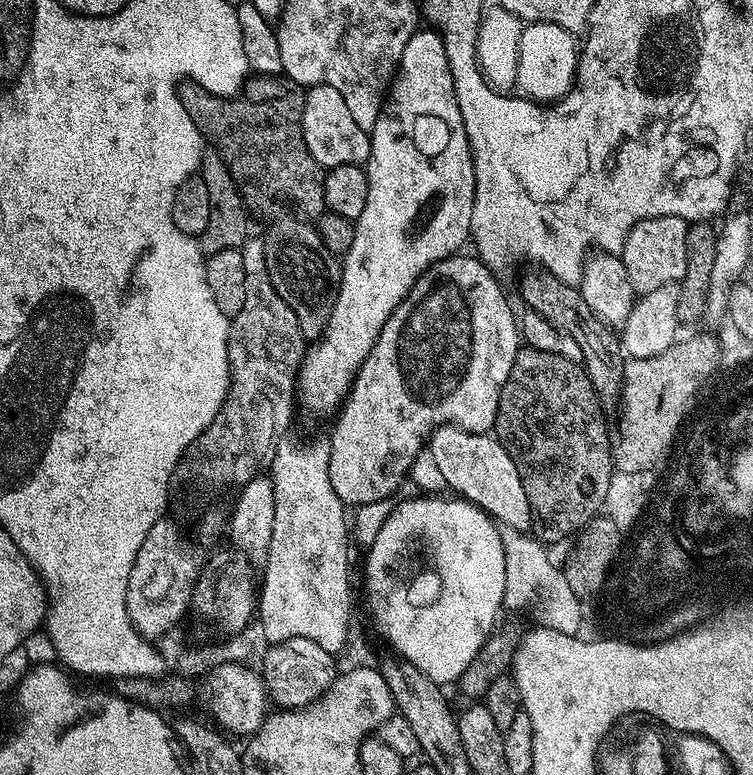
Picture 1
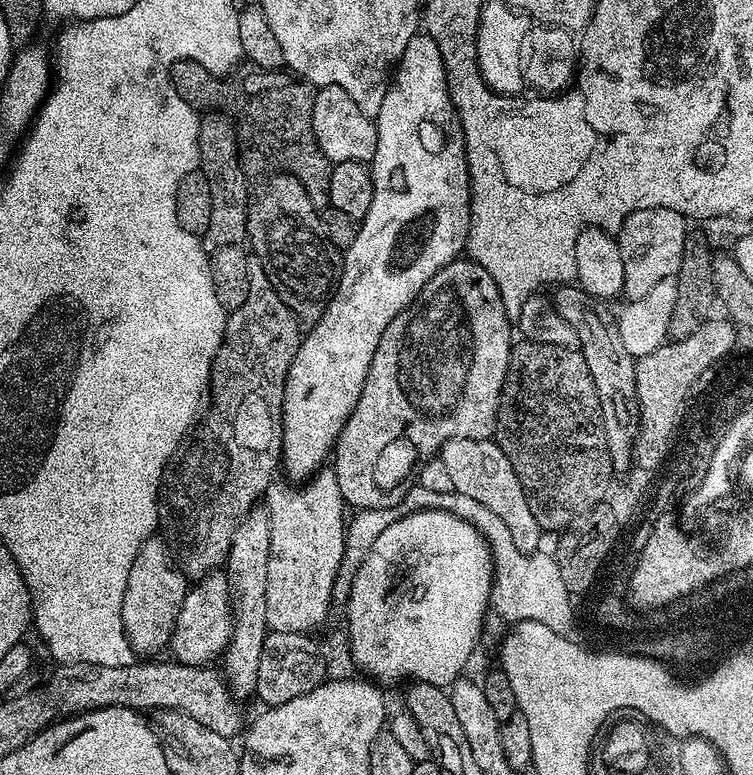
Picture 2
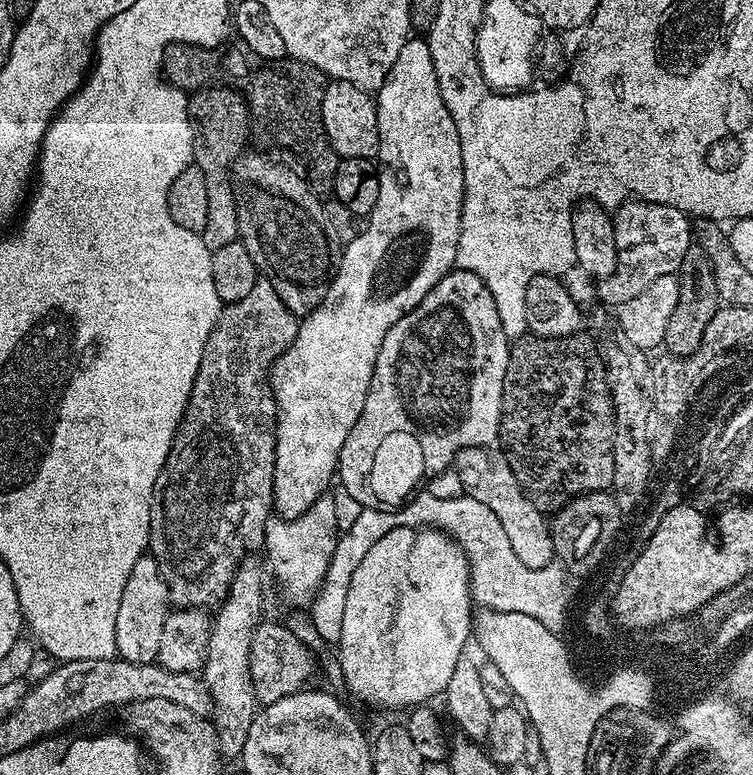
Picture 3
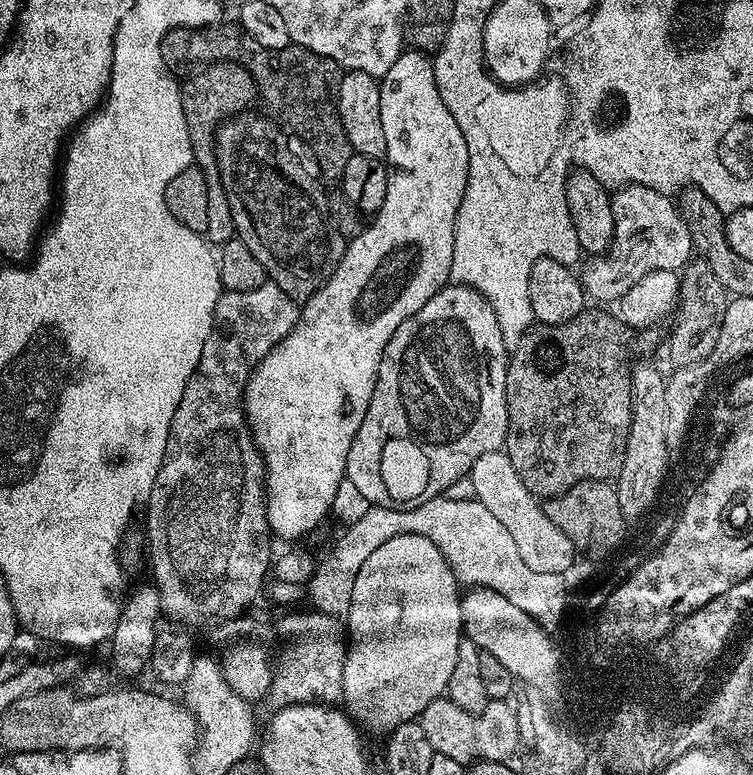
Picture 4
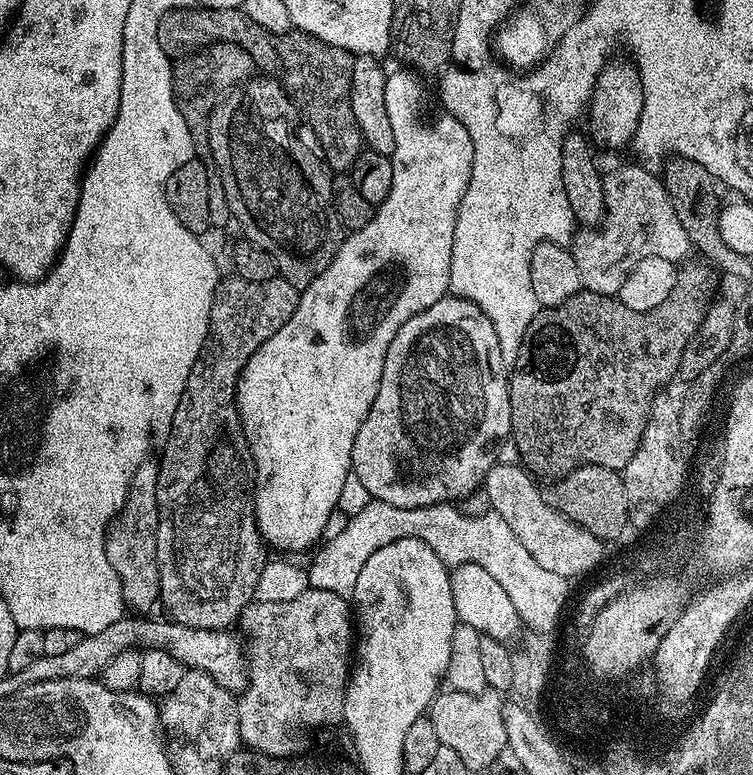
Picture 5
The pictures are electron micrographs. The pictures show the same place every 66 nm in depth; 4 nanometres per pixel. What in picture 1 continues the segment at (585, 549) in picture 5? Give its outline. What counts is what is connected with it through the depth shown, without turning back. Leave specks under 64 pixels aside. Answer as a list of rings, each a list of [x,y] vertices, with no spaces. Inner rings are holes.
[[[440,425],[430,435],[428,449],[432,452],[447,487],[451,491],[456,491],[453,493],[461,495],[463,499],[471,501],[472,504],[478,505],[503,527],[511,526],[511,524],[524,526],[528,522],[530,504],[529,499],[526,498],[525,487],[521,484],[521,475],[518,474],[517,467],[514,466],[514,460],[510,458],[509,452],[493,435],[489,433],[471,433],[452,425]]]

